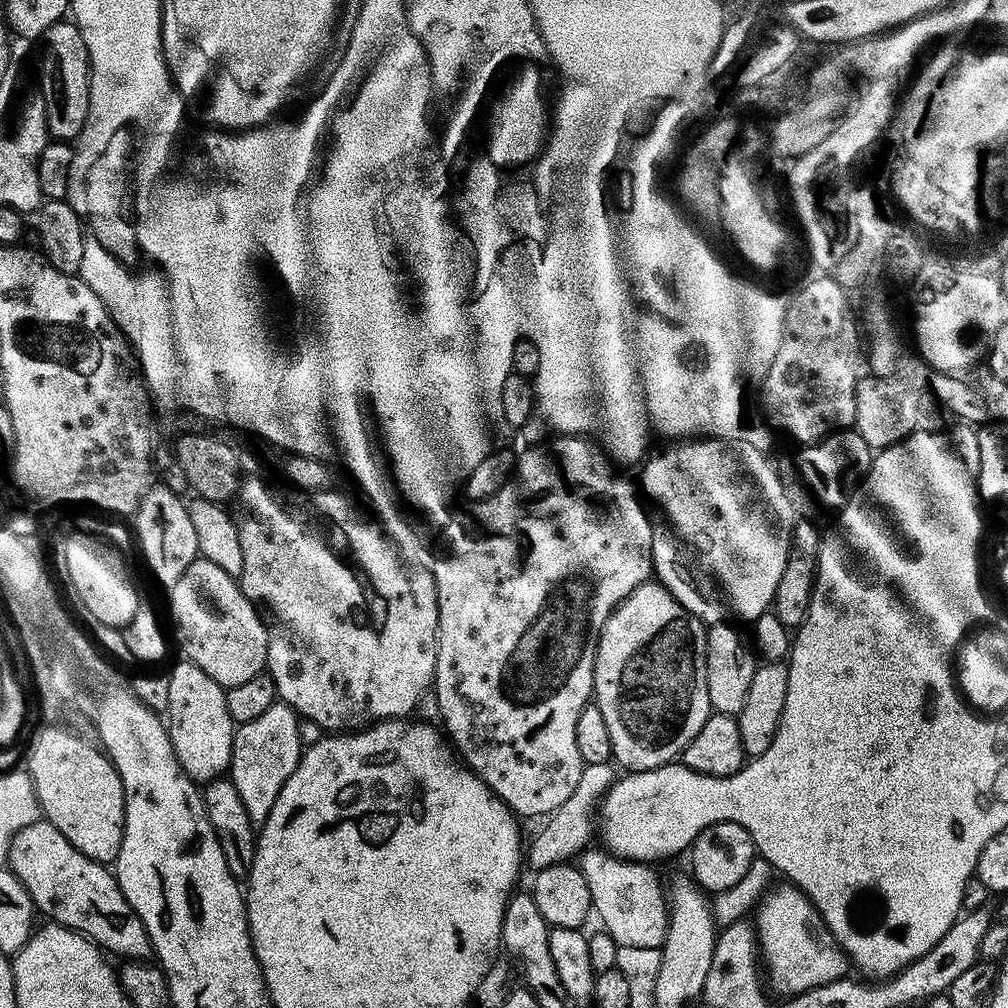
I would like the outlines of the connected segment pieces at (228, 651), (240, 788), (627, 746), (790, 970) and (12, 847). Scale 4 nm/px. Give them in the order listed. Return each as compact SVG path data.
M198 558L178 582L171 584L169 592L168 608L176 623L176 640L186 659L225 690L252 677L252 667L262 656L266 626L260 622L257 605L244 597L237 577L226 574L214 562Z
M274 702L258 718L239 725L232 733L232 753L226 773L232 781L242 806L246 806L249 816L256 818L268 813L284 785L284 779L296 769L300 761L300 724L295 712L283 702Z
M649 582L640 584L630 593L599 625L600 637L594 640L594 655L591 657L592 666L592 690L594 702L598 710L602 712L602 719L606 722L606 731L610 734L610 750L612 760L617 765L628 772L641 772L642 770L654 770L663 764L671 764L683 753L684 747L692 738L693 729L684 728L684 723L688 720L688 707L692 704L692 644L688 641L688 624L684 608L676 599L669 594L668 589L659 582Z
M783 886L784 888L773 887L764 892L759 903L754 908L754 931L758 945L758 956L768 967L766 980L773 993L781 992L781 997L791 998L799 992L805 992L818 986L826 986L835 980L843 980L849 975L850 961L847 952L840 947L840 943L834 939L831 930L824 925L824 920L815 906L809 902L807 896L795 886Z
M39 818L12 834L7 852L7 867L22 882L35 911L49 916L59 927L87 936L105 953L124 956L128 962L153 959L152 943L142 926L142 918L122 894L120 883L105 865L82 854L56 827Z

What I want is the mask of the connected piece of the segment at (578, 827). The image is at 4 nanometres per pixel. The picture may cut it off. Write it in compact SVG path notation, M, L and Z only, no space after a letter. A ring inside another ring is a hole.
M611 763L585 765L574 794L543 821L544 826L535 834L529 848L527 845L526 864L532 868L531 871L537 872L552 865L565 863L585 849L591 832L592 835L594 832L595 806L616 779L613 769L615 770L615 767Z

